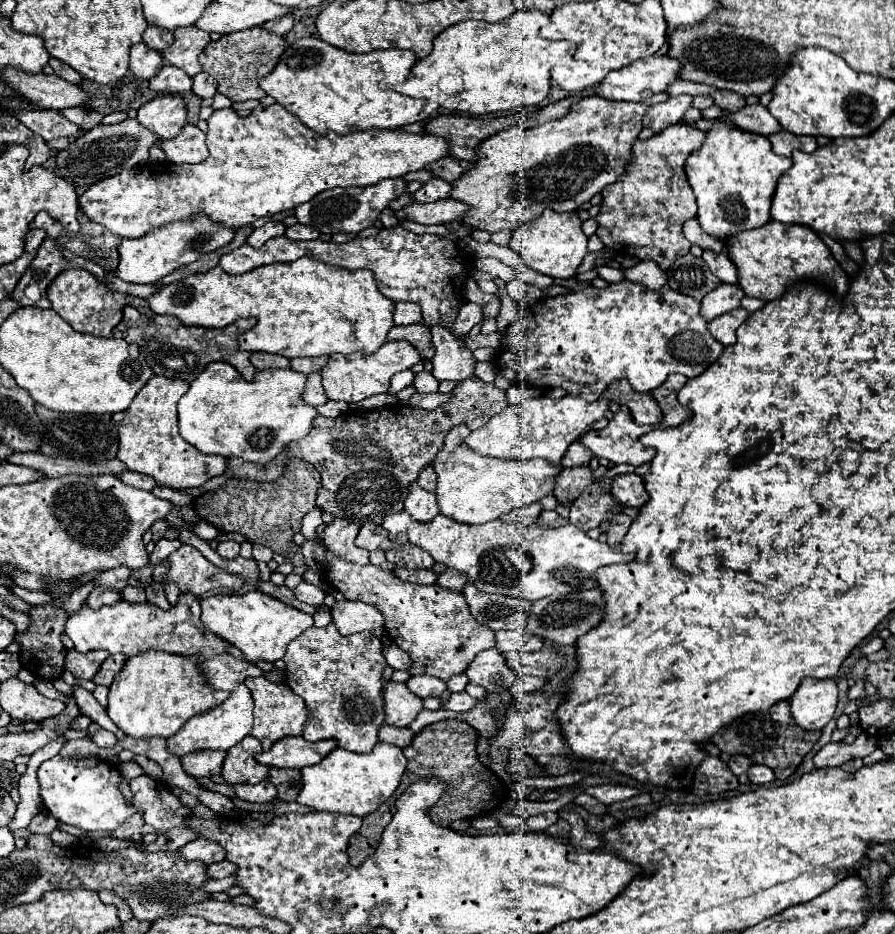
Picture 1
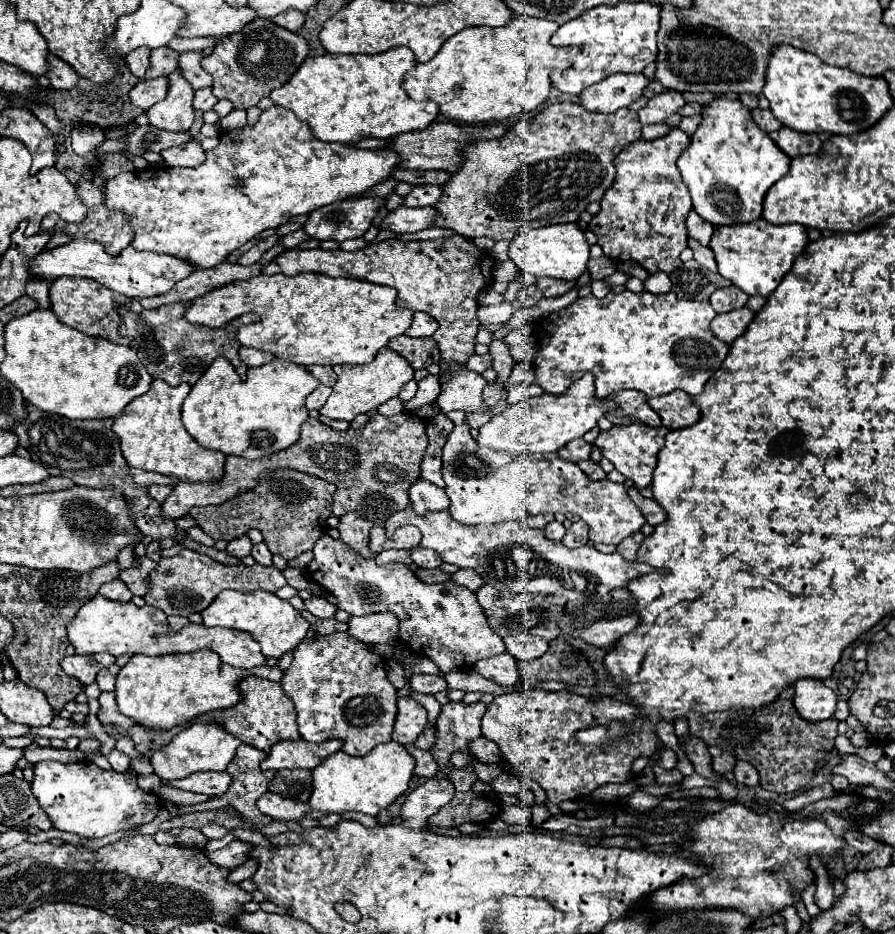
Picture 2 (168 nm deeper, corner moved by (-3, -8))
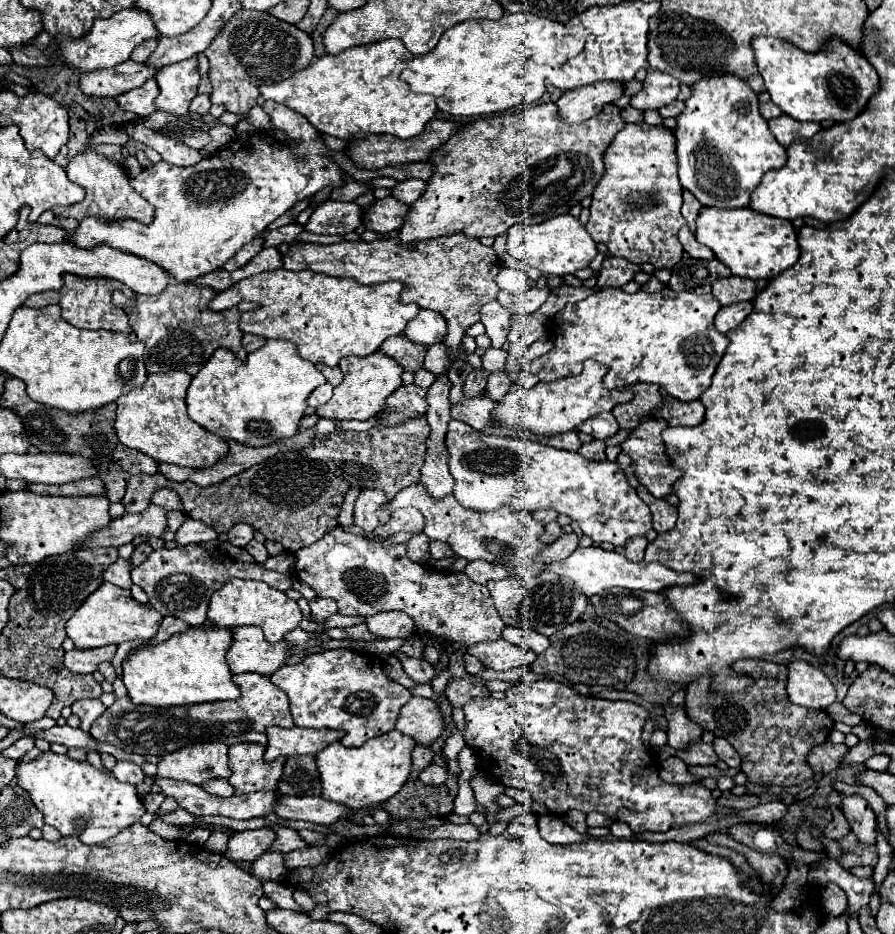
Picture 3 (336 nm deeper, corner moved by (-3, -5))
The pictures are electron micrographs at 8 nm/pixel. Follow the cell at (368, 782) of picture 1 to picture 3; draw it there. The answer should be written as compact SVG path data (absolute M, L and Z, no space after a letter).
M396 730L372 738L360 748L344 748L340 742L330 744L316 756L322 782L322 798L344 804L352 810L386 802L404 786L412 772L410 754L414 744L416 742L412 742L410 736L404 736Z

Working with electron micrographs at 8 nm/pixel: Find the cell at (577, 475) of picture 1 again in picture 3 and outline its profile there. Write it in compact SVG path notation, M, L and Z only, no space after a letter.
M592 440L590 444L582 444L582 448L578 450L580 456L588 458L588 460L596 460L596 462L604 462L606 460L606 454L604 454L606 446L602 440Z

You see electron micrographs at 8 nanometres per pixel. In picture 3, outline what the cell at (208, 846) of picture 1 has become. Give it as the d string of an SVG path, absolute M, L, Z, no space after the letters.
M270 828L236 832L228 842L226 858L234 862L254 862L260 854L264 854L270 848L274 838L276 834Z

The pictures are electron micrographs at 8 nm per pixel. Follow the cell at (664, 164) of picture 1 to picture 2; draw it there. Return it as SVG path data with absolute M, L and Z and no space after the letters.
M672 129L668 135L644 141L638 139L632 145L626 145L614 159L616 165L616 179L610 185L610 189L604 193L600 201L600 213L592 217L588 229L596 233L598 245L602 247L604 255L614 261L636 261L640 263L648 273L672 273L682 261L680 253L686 249L686 215L692 209L692 201L688 195L688 189L682 183L680 171L676 167L676 161L680 157L680 151L688 147L688 135L684 135L680 129Z

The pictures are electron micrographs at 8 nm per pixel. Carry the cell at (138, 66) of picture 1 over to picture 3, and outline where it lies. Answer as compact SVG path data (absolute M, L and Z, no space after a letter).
M146 40L144 44L136 46L136 52L132 52L130 60L134 60L134 62L146 62L150 58L150 54L156 50L156 46L158 46L156 40Z

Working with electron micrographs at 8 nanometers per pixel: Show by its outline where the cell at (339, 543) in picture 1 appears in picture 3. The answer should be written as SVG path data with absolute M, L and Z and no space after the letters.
M362 490L354 504L354 524L364 530L366 540L374 540L374 530L388 522L386 496L380 490Z

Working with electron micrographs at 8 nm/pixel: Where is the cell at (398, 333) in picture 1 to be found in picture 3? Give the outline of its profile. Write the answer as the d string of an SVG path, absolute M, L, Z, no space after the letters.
M404 334L384 340L384 344L380 348L384 354L392 356L408 372L418 372L422 368L422 362L424 362L424 356L428 350L428 346L416 344L416 342L408 340Z

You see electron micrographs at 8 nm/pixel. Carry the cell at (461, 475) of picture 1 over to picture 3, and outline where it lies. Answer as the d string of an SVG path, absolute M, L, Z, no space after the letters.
M450 420L448 424L446 450L448 450L448 468L454 478L454 496L468 510L494 512L502 506L508 506L514 512L522 512L522 510L534 512L533 518L542 523L546 511L549 510L544 508L552 508L558 514L568 514L572 520L580 522L582 532L590 536L596 544L610 542L612 546L624 546L628 538L644 536L652 528L652 516L648 506L628 484L624 472L616 466L616 462L608 462L608 460L592 462L582 458L578 452L556 450L552 446L544 446L540 442L526 438L492 436L492 434L486 436L460 420Z

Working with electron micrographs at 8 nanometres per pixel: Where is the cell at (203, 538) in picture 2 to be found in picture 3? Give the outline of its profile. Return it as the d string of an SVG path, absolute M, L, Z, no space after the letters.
M186 518L186 522L176 532L176 542L180 546L196 544L196 542L208 542L208 540L216 540L216 538L218 538L218 534L212 532L210 526L202 524L200 520L194 520L194 518Z

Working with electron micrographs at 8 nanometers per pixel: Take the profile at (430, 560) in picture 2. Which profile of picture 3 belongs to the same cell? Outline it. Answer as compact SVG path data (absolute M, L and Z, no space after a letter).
M430 542L430 558L434 560L442 560L442 558L452 558L454 552L448 544L444 542Z

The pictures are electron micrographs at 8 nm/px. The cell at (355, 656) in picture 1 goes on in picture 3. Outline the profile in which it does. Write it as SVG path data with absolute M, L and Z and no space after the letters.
M326 650L326 652L318 652L312 654L308 658L304 658L300 664L296 666L284 666L278 668L270 680L288 694L290 698L290 712L294 716L294 724L300 728L330 728L330 730L344 730L344 746L362 746L368 738L386 734L390 730L394 730L394 724L398 720L398 712L400 708L410 700L410 690L400 686L398 682L390 680L382 666L380 660L376 656L366 656L362 652L354 652L354 650Z

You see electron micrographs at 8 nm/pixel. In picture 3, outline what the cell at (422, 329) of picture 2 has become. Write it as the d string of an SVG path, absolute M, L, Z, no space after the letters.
M420 310L414 320L408 322L404 334L418 344L432 346L444 340L446 334L446 320L434 310Z

